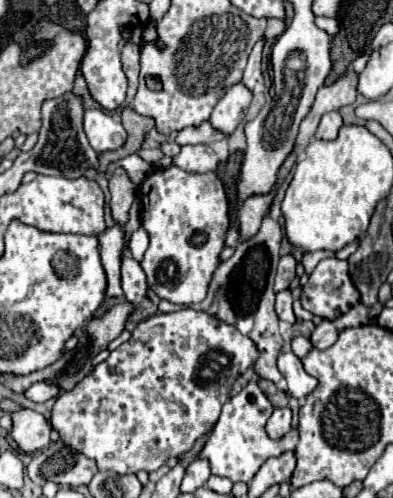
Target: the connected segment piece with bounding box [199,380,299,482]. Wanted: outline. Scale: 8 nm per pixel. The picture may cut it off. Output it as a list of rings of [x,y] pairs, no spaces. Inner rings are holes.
[[[251,380],[237,396],[233,396],[225,406],[217,420],[217,426],[211,432],[209,442],[205,444],[205,450],[199,458],[207,458],[211,462],[211,472],[217,476],[231,478],[233,482],[251,482],[257,470],[267,462],[271,456],[279,456],[287,450],[293,450],[299,442],[299,430],[291,428],[289,434],[285,434],[281,440],[273,442],[265,434],[267,418],[273,412],[273,404],[267,400],[267,396],[257,386],[257,380]]]

